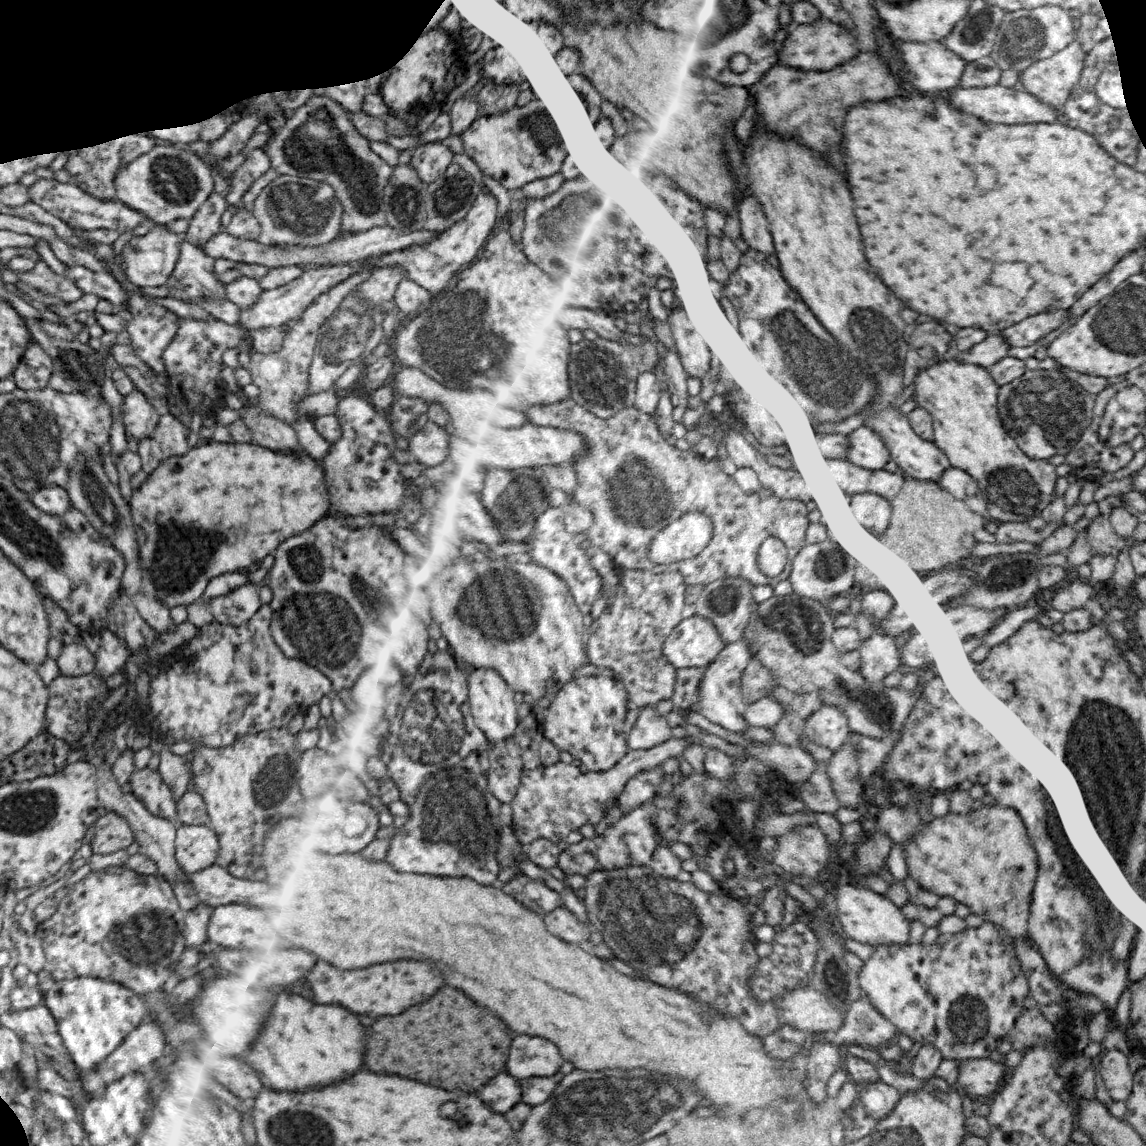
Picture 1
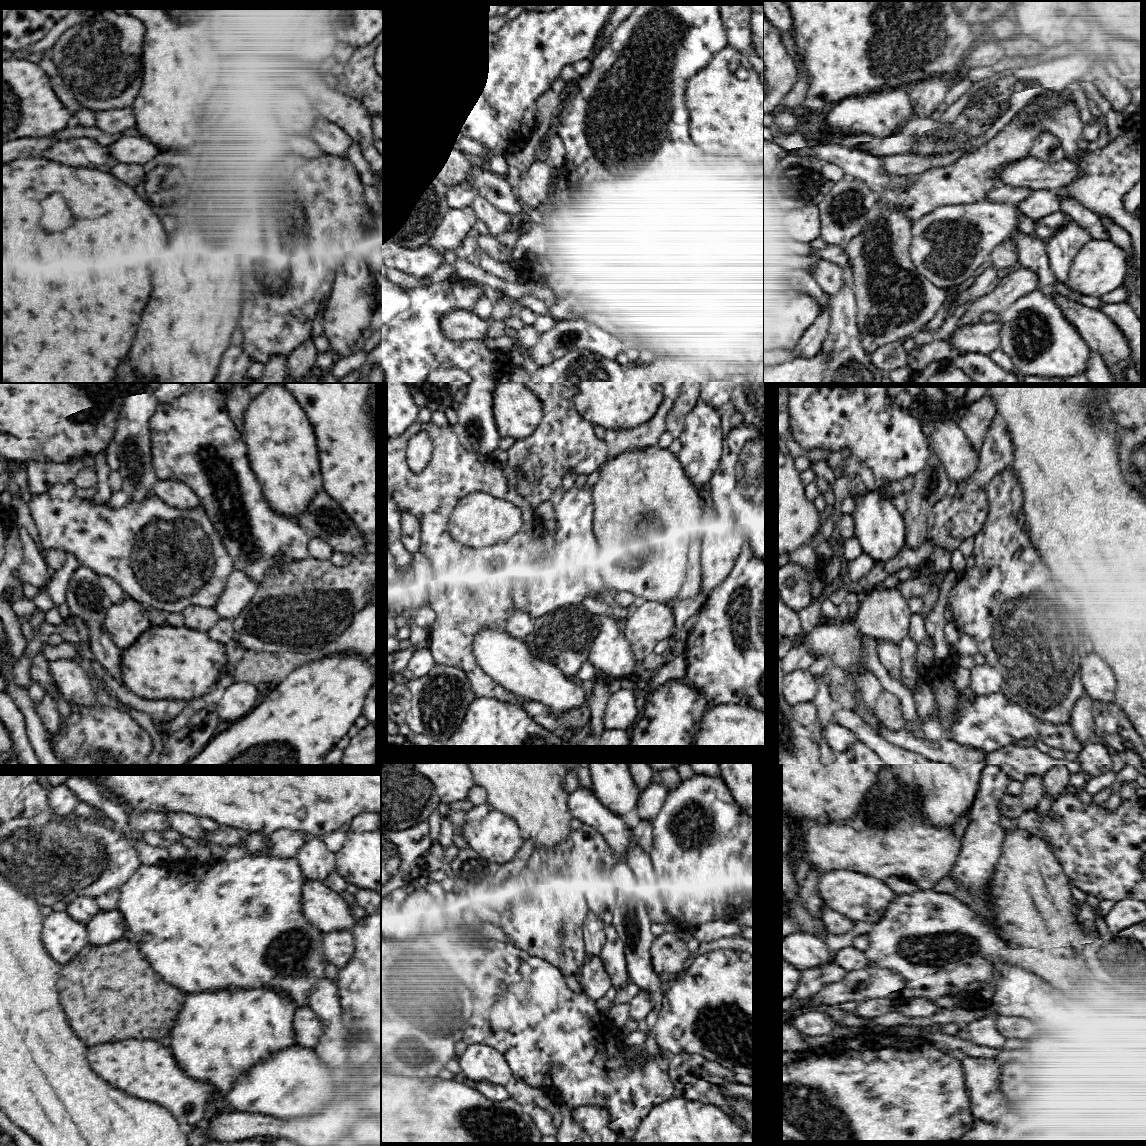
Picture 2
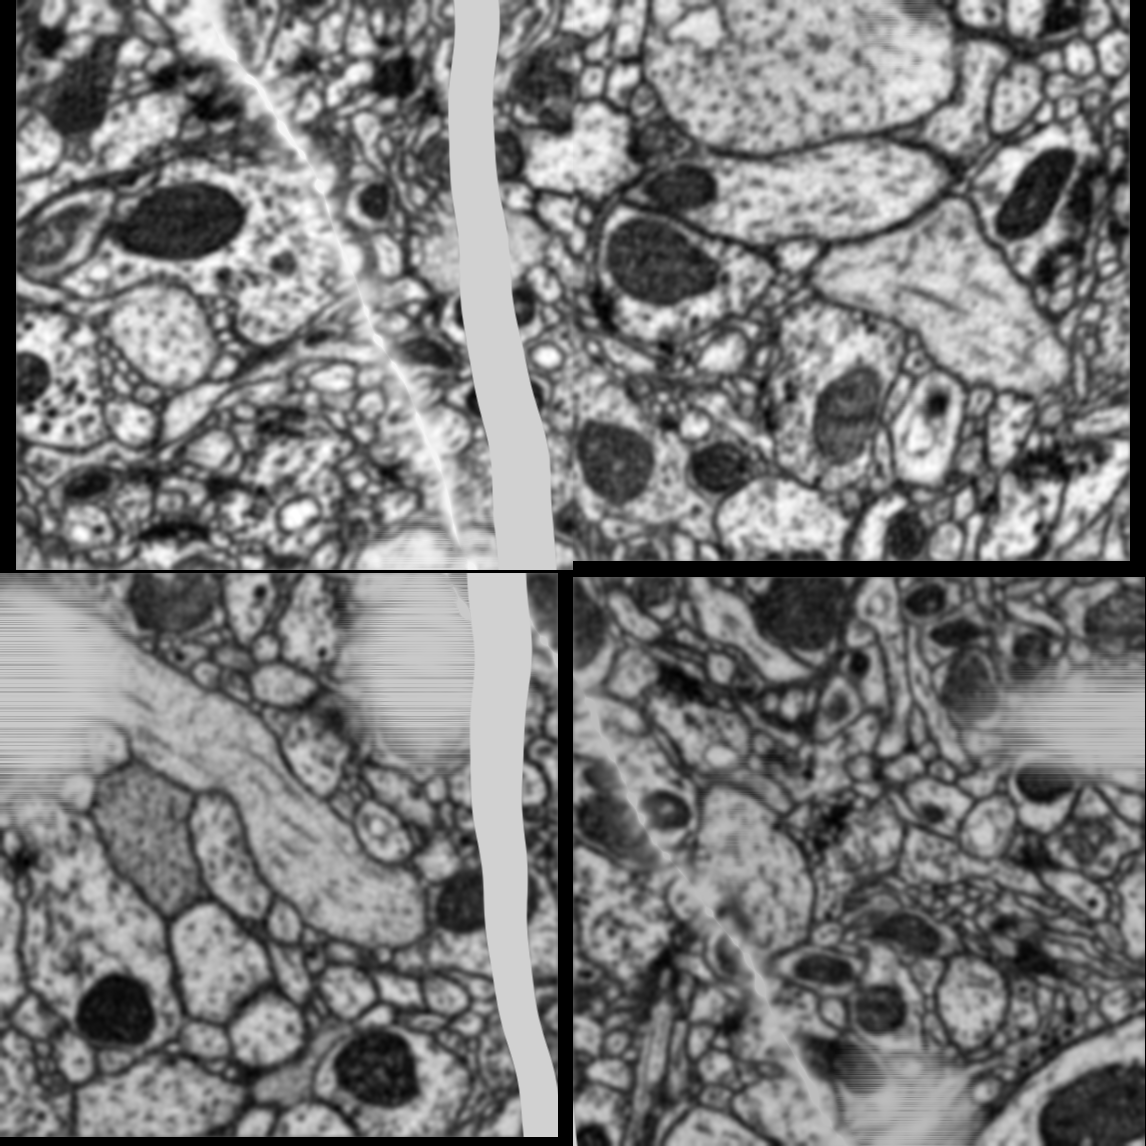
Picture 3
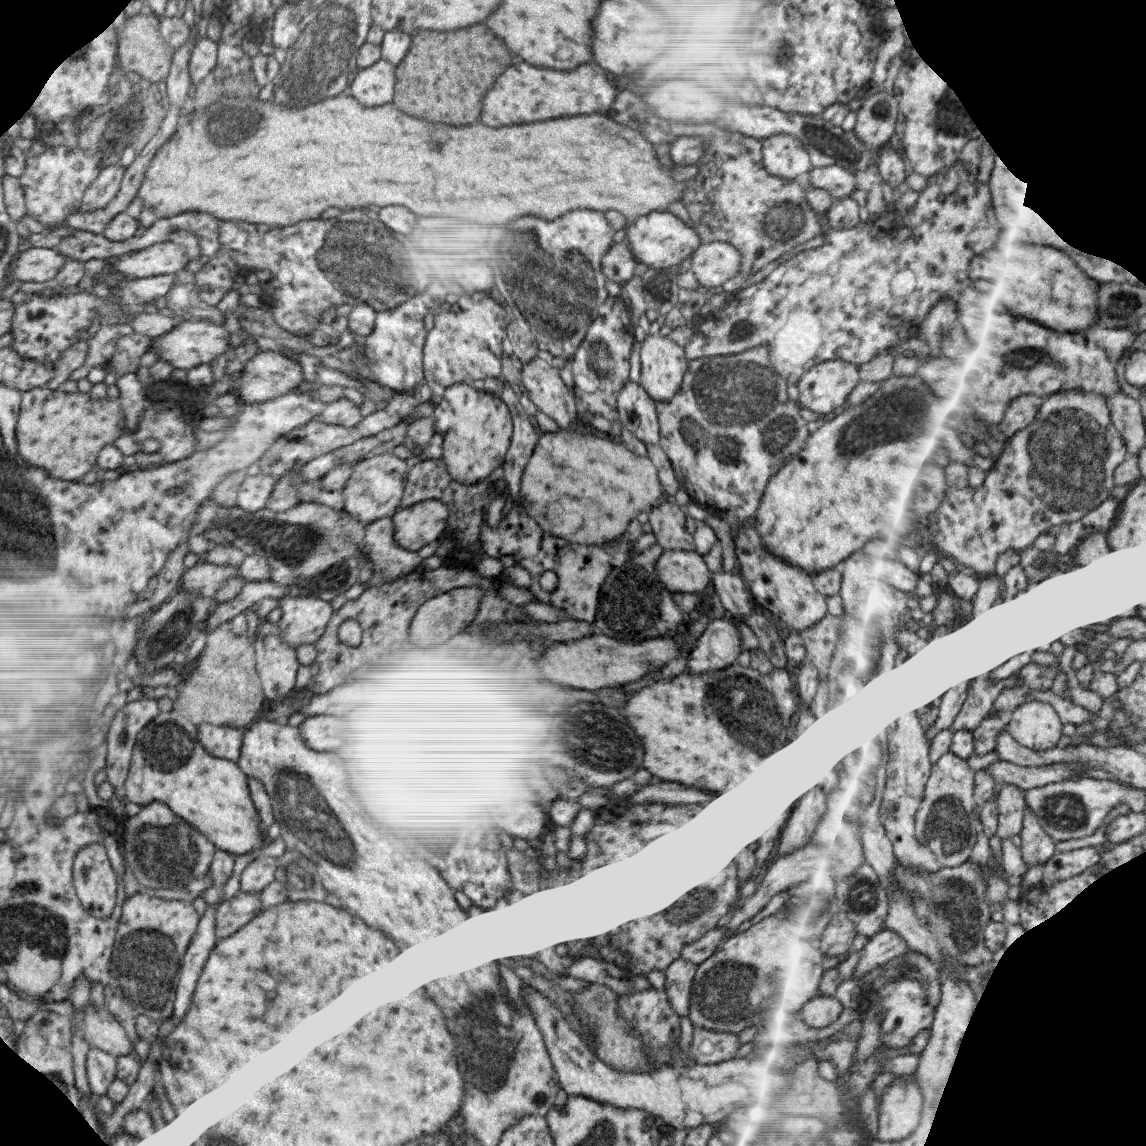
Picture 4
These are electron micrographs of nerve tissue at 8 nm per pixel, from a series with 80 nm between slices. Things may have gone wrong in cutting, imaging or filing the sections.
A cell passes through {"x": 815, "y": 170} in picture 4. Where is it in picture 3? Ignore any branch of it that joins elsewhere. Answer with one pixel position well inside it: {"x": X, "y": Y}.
{"x": 583, "y": 1033}

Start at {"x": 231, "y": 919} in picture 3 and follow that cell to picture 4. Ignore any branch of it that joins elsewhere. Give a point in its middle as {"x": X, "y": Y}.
{"x": 545, "y": 24}

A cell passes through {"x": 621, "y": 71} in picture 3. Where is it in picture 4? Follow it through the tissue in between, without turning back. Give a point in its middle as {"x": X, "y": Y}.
{"x": 254, "y": 878}

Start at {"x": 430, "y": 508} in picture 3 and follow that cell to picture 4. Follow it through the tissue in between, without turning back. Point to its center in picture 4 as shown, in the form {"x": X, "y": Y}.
{"x": 469, "y": 507}

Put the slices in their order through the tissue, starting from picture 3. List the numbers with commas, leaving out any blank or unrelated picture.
3, 1, 2, 4

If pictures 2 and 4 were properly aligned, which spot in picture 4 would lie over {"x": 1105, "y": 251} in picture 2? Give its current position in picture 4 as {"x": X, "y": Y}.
{"x": 1026, "y": 716}

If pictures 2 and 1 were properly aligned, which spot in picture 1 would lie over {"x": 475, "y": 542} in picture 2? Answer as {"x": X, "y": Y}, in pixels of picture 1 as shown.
{"x": 683, "y": 515}

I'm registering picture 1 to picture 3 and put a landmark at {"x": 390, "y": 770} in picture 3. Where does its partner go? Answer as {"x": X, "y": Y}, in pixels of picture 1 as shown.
{"x": 401, "y": 779}

